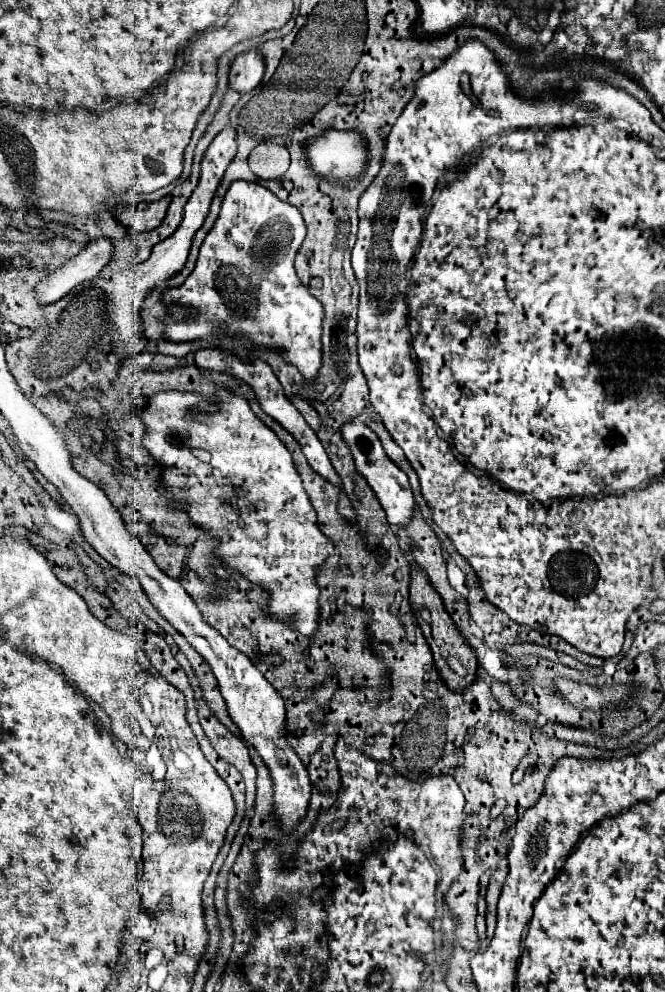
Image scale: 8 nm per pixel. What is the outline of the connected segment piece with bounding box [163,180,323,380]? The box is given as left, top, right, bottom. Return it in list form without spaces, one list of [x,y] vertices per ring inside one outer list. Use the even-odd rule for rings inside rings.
[[[233,182],[219,218],[201,246],[195,270],[183,286],[163,294],[165,302],[195,310],[195,320],[175,322],[169,316],[165,336],[173,342],[191,342],[209,338],[215,328],[225,326],[237,330],[243,336],[241,342],[281,348],[283,358],[313,380],[321,368],[323,306],[301,284],[293,268],[305,234],[305,222],[295,206],[279,200],[259,182]]]

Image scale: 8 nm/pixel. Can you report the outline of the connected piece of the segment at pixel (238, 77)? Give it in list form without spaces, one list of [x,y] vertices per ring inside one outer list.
[[[249,50],[235,58],[229,72],[229,84],[233,90],[245,94],[251,92],[265,74],[265,62],[261,50]]]

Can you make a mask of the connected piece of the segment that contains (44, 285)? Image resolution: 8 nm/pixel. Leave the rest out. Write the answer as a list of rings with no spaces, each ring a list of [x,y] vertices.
[[[97,238],[89,242],[75,258],[67,260],[59,270],[51,272],[35,286],[41,304],[51,304],[69,294],[75,286],[93,280],[101,268],[111,260],[113,244],[109,238]]]

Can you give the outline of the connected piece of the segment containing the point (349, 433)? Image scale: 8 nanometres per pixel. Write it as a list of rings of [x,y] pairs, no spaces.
[[[347,422],[343,424],[341,428],[341,436],[345,440],[345,444],[349,446],[351,450],[351,456],[355,460],[355,468],[357,472],[369,482],[369,486],[373,488],[373,492],[377,494],[385,514],[387,514],[387,522],[393,526],[393,528],[405,528],[407,522],[411,520],[413,512],[415,512],[415,498],[413,498],[413,492],[411,492],[411,486],[409,486],[409,480],[407,480],[407,474],[403,470],[399,470],[385,454],[377,434],[363,426],[361,422]]]

